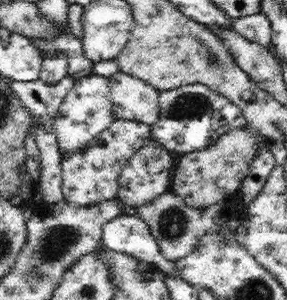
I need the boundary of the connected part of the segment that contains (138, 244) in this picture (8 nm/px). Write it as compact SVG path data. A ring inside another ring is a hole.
M124 214L106 223L100 244L153 265L165 277L179 277L176 263L165 259L149 225L138 215Z

